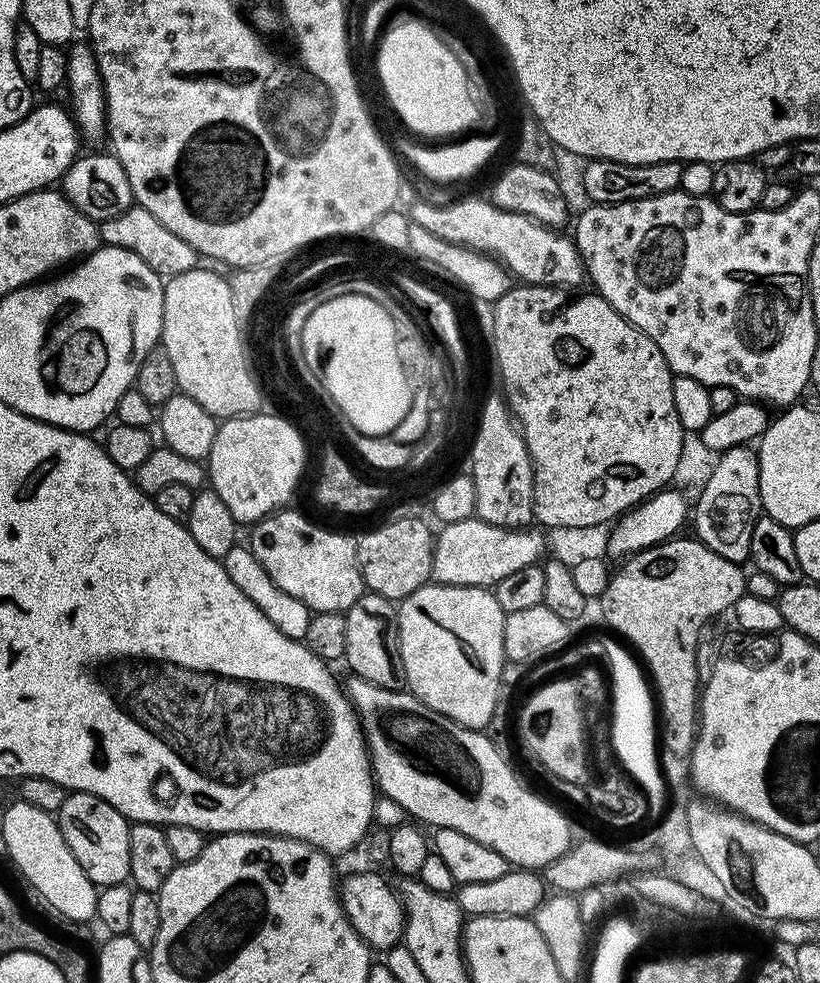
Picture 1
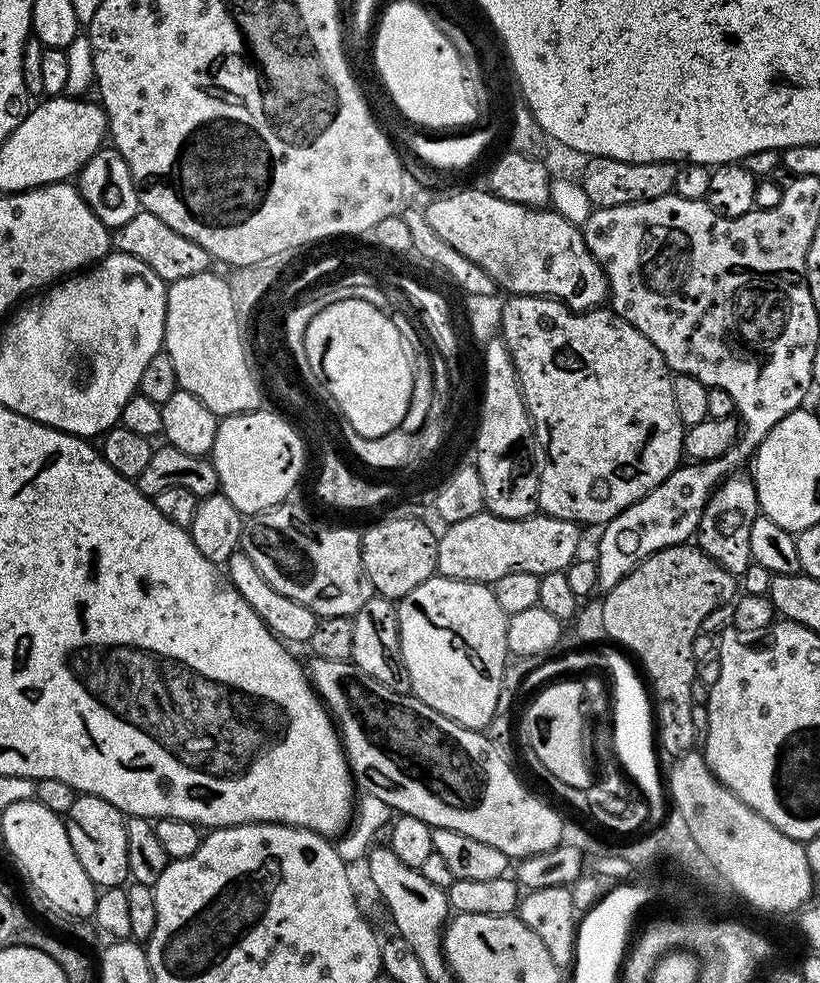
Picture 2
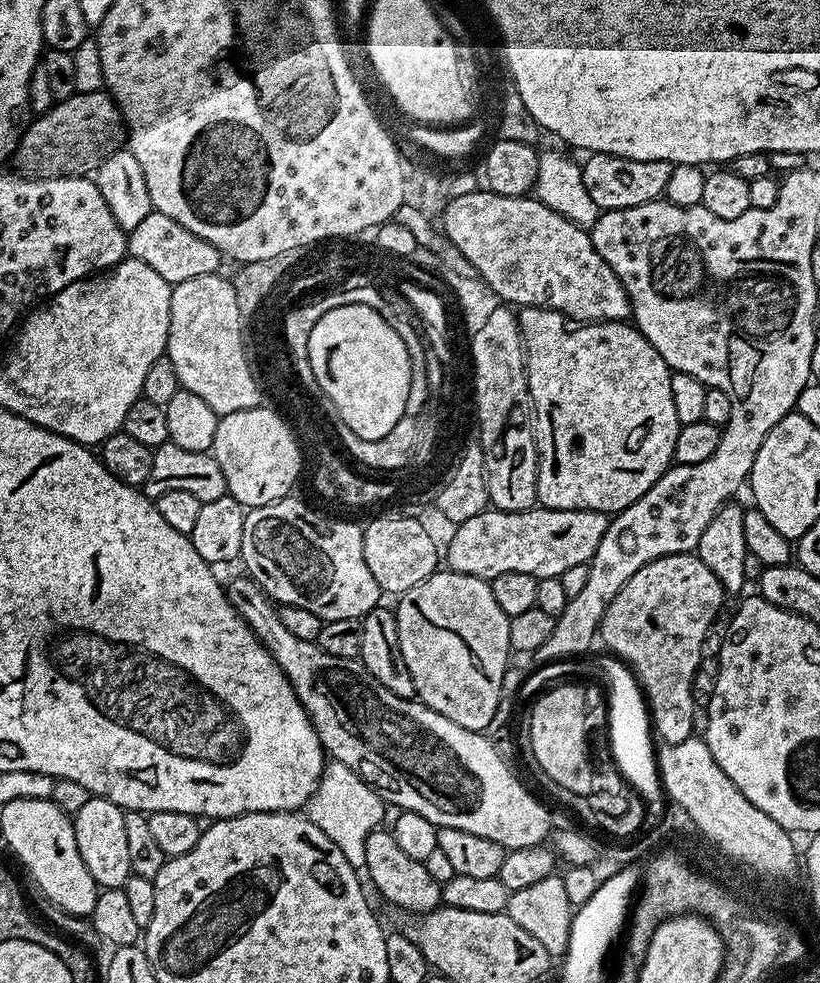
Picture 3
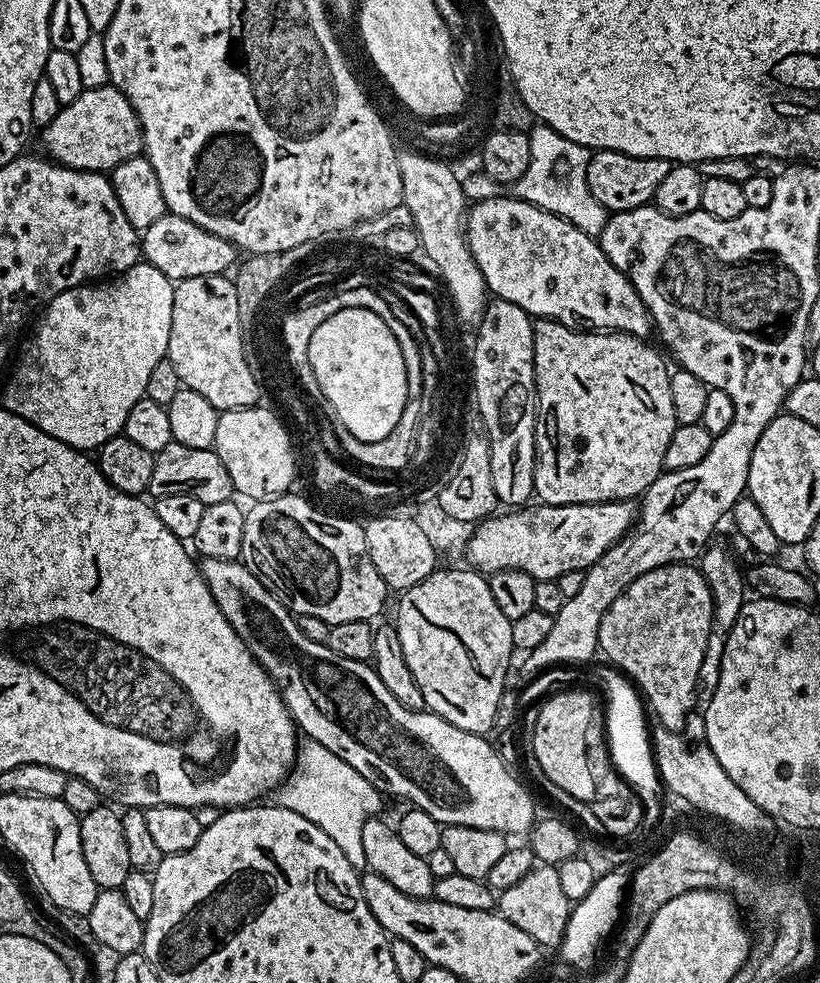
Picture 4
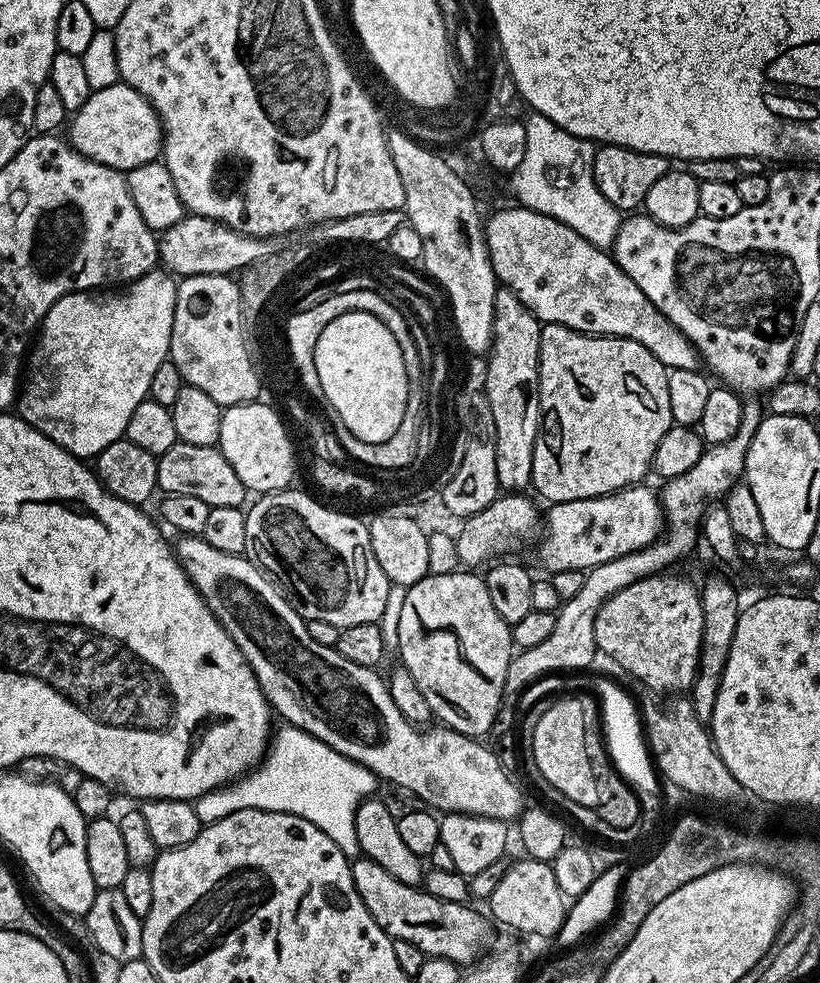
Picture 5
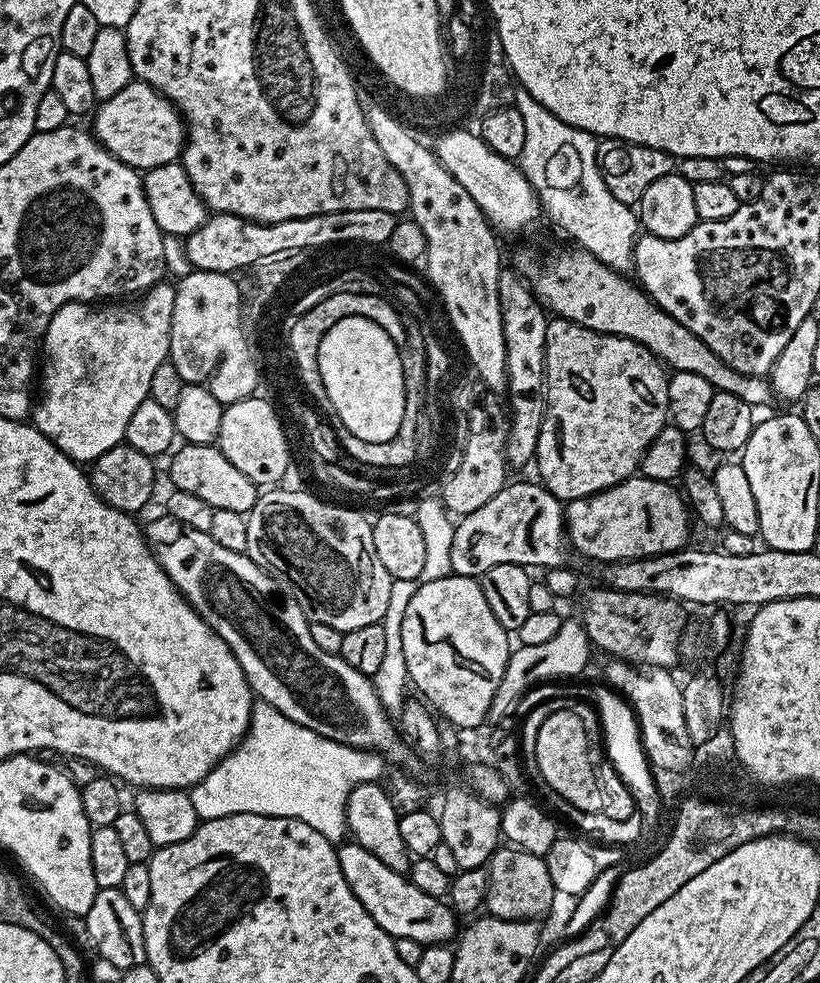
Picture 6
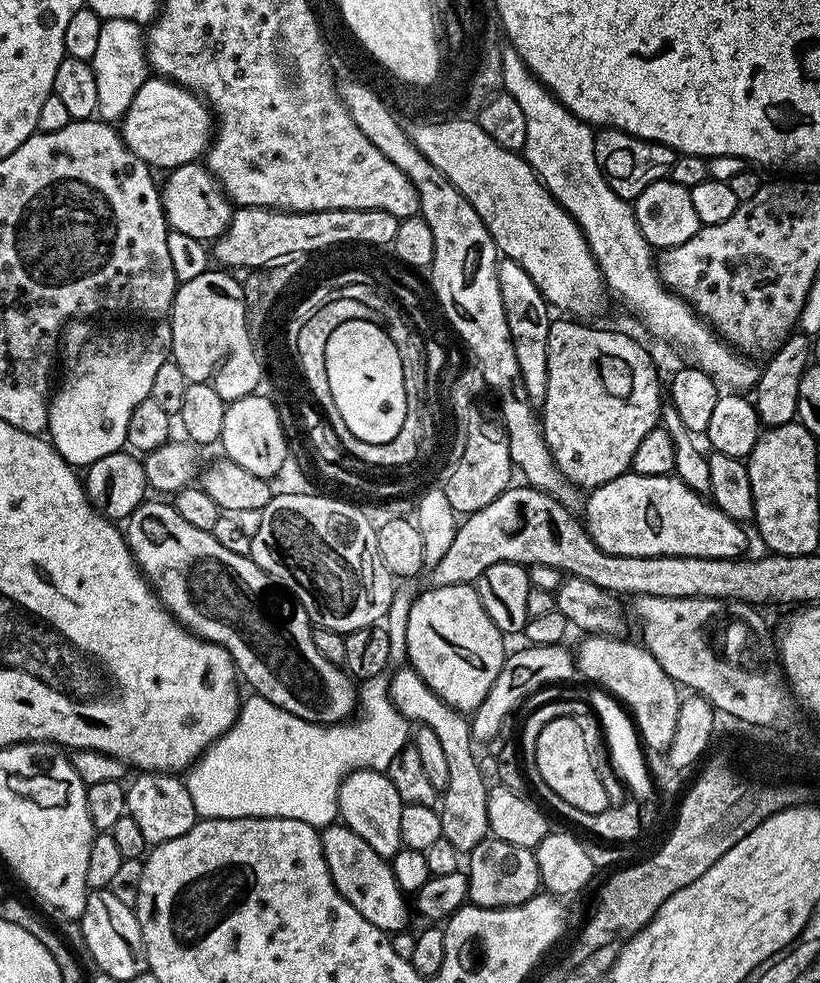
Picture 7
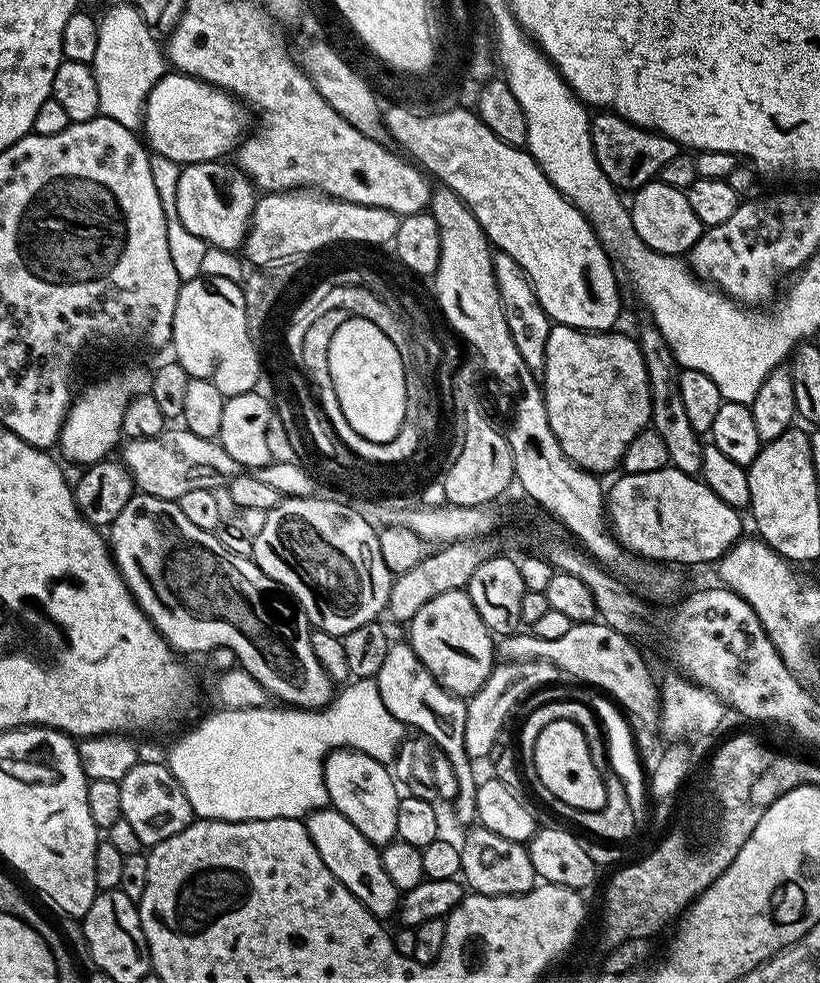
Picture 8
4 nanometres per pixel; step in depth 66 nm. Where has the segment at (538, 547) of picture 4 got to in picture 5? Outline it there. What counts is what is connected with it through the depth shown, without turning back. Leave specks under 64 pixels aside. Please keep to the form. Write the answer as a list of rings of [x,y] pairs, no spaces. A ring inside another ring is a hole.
[[[645,486],[623,488],[621,492],[612,492],[609,496],[598,498],[582,498],[574,502],[552,504],[549,512],[542,520],[540,540],[540,560],[544,563],[545,573],[562,570],[578,570],[584,572],[602,566],[611,560],[622,558],[631,552],[642,550],[660,539],[664,523],[664,509],[660,506],[660,497]]]

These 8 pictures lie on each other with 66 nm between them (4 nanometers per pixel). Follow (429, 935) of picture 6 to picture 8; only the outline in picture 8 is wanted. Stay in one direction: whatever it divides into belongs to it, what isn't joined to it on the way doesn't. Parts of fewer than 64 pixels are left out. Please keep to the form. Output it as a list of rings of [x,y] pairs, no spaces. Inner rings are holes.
[[[318,808],[308,813],[306,823],[322,862],[326,862],[326,870],[330,870],[330,874],[334,874],[334,878],[338,878],[338,882],[342,882],[342,886],[346,886],[346,890],[350,890],[350,894],[370,910],[370,914],[377,918],[385,918],[391,912],[393,915],[398,908],[398,889],[394,882],[390,882],[386,866],[382,866],[381,849],[370,843],[362,830],[358,830],[358,826],[354,826],[354,822],[350,822],[350,818],[343,816],[337,808]]]

